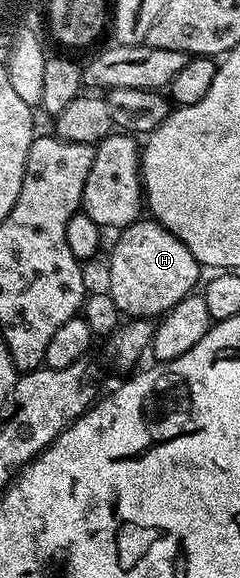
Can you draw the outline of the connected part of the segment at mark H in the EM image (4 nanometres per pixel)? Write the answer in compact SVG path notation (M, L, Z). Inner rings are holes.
M142 217L136 223L130 223L118 235L121 236L109 255L107 290L122 316L152 320L171 310L179 301L183 301L183 297L194 294L196 287L193 286L197 278L198 283L202 278L203 268L191 249L187 249L187 245L183 245L175 233L152 217Z

